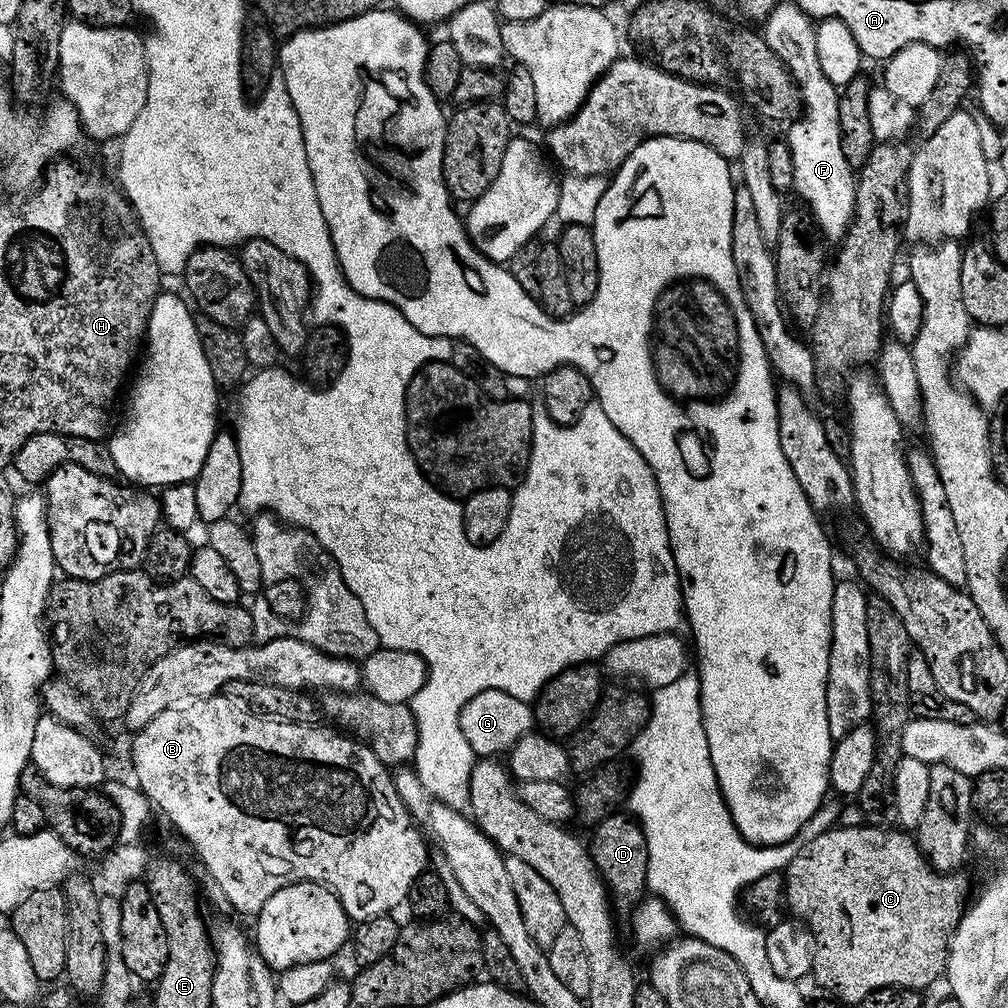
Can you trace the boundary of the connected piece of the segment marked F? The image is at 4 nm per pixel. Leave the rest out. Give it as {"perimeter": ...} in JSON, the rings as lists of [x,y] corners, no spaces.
{"perimeter":[[[781,2],[763,21],[762,28],[766,46],[770,46],[770,50],[782,58],[800,91],[802,111],[787,125],[786,133],[790,154],[794,158],[792,188],[808,203],[807,211],[817,229],[827,239],[829,236],[835,242],[843,241],[852,224],[852,215],[856,213],[857,177],[846,162],[846,154],[842,154],[838,130],[840,93],[837,85],[832,84],[826,74],[822,74],[822,66],[818,62],[816,24],[813,17],[807,16],[795,2]]]}

